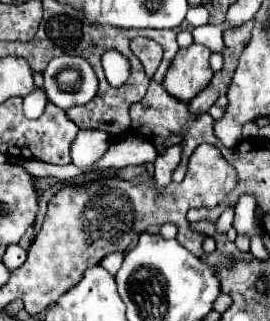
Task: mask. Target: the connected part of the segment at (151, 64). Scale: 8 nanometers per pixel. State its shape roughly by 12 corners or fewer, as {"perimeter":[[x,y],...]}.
{"perimeter":[[144,37],[130,47],[152,78],[162,60],[162,47]]}

